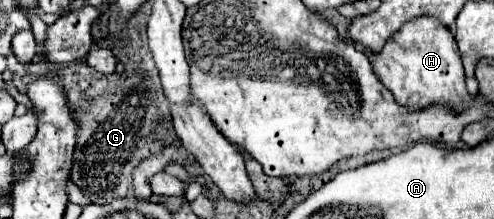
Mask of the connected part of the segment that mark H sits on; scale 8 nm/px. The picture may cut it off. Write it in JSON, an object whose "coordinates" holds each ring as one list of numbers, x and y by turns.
{"coordinates":[[415,18,407,22,379,54,369,54,369,60,375,74,379,74,379,80,391,90,395,100,409,110,447,106,455,114,461,114,473,100,465,88,465,72,457,42,451,30,439,24,435,18]]}

